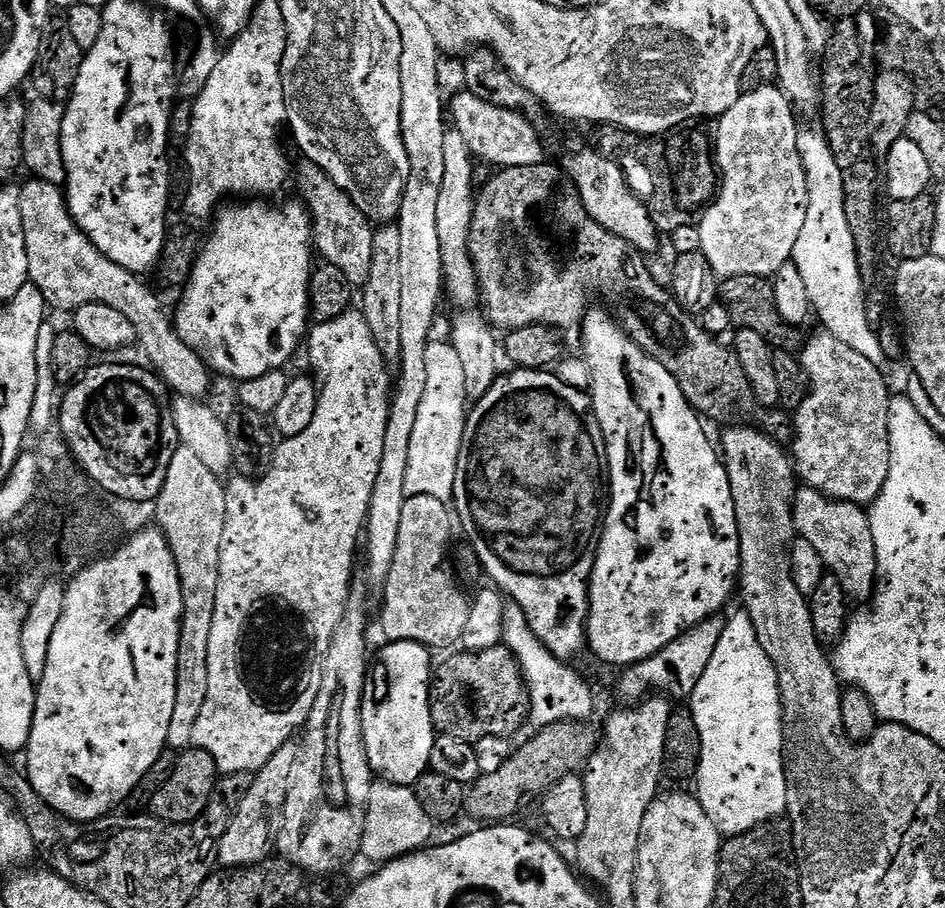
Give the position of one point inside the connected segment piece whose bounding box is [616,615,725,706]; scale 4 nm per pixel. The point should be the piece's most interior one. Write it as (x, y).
(674, 671)

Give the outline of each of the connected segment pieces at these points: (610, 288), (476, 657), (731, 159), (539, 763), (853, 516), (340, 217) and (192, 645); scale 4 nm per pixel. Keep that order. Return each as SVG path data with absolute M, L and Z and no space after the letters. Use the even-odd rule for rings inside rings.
M551 162L535 164L534 166L514 166L513 168L499 169L492 177L490 182L486 182L475 193L476 205L474 206L474 218L470 226L470 254L472 261L476 267L476 276L480 279L480 299L482 301L482 311L489 324L496 330L511 330L513 328L521 328L522 326L530 326L531 324L551 324L557 330L565 330L564 328L579 329L584 322L584 313L590 307L588 301L588 288L592 292L597 292L603 303L610 309L613 317L618 321L624 333L644 351L647 356L654 358L662 366L666 366L666 370L670 370L670 374L674 378L674 382L678 382L678 386L682 390L682 394L688 399L690 407L695 408L701 417L707 416L724 416L727 412L732 412L736 408L736 404L753 403L752 391L748 385L746 374L742 370L742 362L738 362L735 351L731 347L728 348L717 337L711 336L710 333L700 325L699 319L684 312L682 306L677 302L675 296L667 287L664 288L658 281L652 277L652 272L648 269L645 253L639 252L634 246L630 246L630 242L626 242L626 238L618 238L618 234L610 234L610 230L606 230L606 226L598 226L598 222L594 222L594 218L590 218L590 214L586 214L586 206L582 206L578 190L574 186L574 182L569 178L567 171L563 167L560 168ZM512 227L514 231L520 235L520 240L524 243L524 248L528 251L528 256L532 259L532 285L529 288L515 288L514 285L508 284L508 268L504 265L504 228Z
M500 642L479 652L457 651L453 656L446 657L441 664L439 661L432 669L432 683L428 689L432 727L439 734L450 734L453 738L473 742L481 742L487 736L500 736L504 731L518 731L520 723L528 720L528 690L524 687L524 676L520 672L516 655Z
M765 86L741 94L738 102L734 102L734 106L719 117L716 136L714 132L714 159L722 179L718 184L718 195L708 205L698 225L700 251L717 277L734 278L750 274L772 278L792 259L792 251L798 242L798 234L802 234L808 209L806 170L798 150L801 129L796 128L795 114L793 105L779 87Z
M567 720L551 724L539 729L509 760L504 760L493 772L485 771L475 784L471 785L466 792L466 812L480 822L508 822L511 816L520 812L520 807L527 800L543 797L549 789L555 786L560 779L572 773L579 773L587 765L593 752L598 747L598 732L591 728L591 723L579 720Z
M804 486L797 491L796 499L792 505L792 517L796 523L799 539L810 542L814 550L822 558L825 569L842 582L842 590L848 595L849 601L871 601L876 590L876 551L874 550L874 534L870 530L868 513L861 505L851 504L845 500L834 500L823 492Z
M311 162L301 163L301 168L294 172L294 184L296 180L296 188L300 191L299 199L308 210L308 215L312 218L312 243L315 251L320 252L327 263L338 266L338 270L342 270L342 274L346 274L346 278L354 286L363 286L370 278L370 262L374 258L374 224L373 221L367 220L362 214L362 210L358 210L358 206L354 206L354 202L350 202L350 198L335 184L334 181L326 175L323 170L316 164Z
M183 446L177 447L174 458L170 458L170 468L166 470L166 480L162 490L157 494L154 507L156 507L156 520L161 532L163 532L170 550L174 554L174 562L178 566L178 578L182 582L182 618L180 619L180 645L178 646L178 682L176 683L176 693L174 694L174 715L170 718L170 730L168 731L169 749L183 750L193 747L194 726L198 723L198 714L202 714L202 705L206 703L206 690L210 690L210 626L214 624L214 602L218 602L218 574L220 573L220 555L222 554L222 530L226 530L226 494L225 485L220 484L221 477L212 472L198 459L198 454L194 450Z

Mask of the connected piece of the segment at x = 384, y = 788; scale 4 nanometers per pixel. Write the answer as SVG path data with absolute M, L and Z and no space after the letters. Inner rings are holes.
M376 782L370 790L368 809L364 811L364 833L358 852L373 860L373 865L383 866L389 860L421 851L429 843L427 840L431 838L432 831L434 825L430 814L422 810L422 802L418 802L415 791L409 785Z

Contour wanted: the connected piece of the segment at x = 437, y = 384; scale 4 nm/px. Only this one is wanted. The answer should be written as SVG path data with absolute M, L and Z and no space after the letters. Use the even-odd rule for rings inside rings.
M429 343L426 350L426 390L418 406L413 433L410 434L404 495L433 496L448 502L452 500L454 474L458 470L468 395L466 373L456 361L456 351L452 349L451 343L436 343Z

